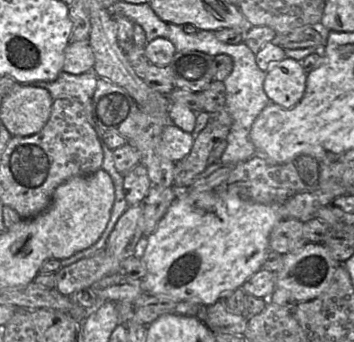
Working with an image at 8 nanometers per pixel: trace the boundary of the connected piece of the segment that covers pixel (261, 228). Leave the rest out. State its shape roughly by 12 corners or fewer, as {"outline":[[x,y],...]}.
{"outline":[[178,193],[143,293],[212,305],[262,268],[278,205]]}

